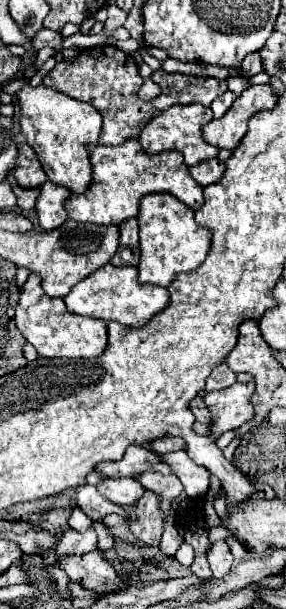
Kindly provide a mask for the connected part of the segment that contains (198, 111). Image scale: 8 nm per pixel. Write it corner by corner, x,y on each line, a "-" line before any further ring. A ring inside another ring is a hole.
175,105
165,109
163,113
155,115
139,133
139,143
147,155
159,155
167,151
179,151
185,157
185,163
191,167
199,161
217,157
219,149
207,145
201,137
201,127
213,119
213,113
209,107
203,105

